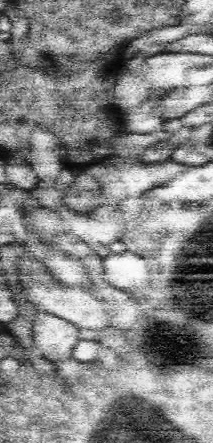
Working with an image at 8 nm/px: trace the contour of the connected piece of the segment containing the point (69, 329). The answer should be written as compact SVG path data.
M41 312L37 314L35 322L33 322L33 336L35 336L35 344L37 348L47 354L45 358L51 360L51 362L61 362L65 358L69 358L73 354L73 348L79 344L79 328L55 314L47 314L47 312Z

